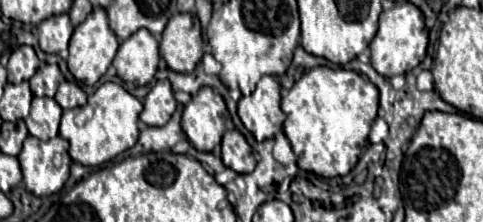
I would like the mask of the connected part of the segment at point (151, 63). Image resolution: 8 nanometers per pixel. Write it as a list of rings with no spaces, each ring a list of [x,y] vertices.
[[[138,30],[132,38],[120,44],[112,64],[124,82],[146,86],[154,78],[158,62],[158,42],[152,34],[148,34],[148,30]]]

